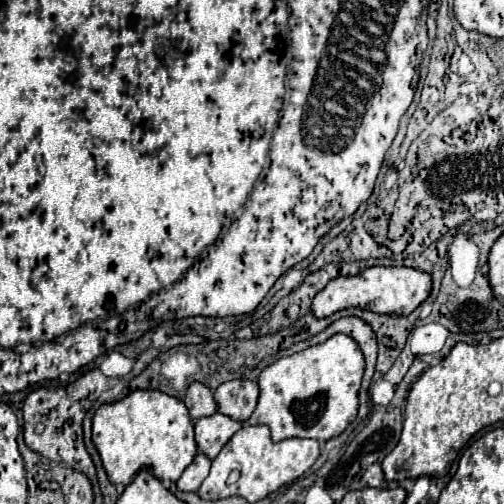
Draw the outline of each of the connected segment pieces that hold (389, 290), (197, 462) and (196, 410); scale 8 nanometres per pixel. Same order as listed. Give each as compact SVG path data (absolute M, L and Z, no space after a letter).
M371 266L357 276L333 278L313 300L311 310L317 318L327 318L337 310L345 308L369 308L377 314L411 314L431 294L433 280L427 272L417 268L393 268L393 266Z
M197 454L193 464L181 474L181 478L177 480L177 488L179 490L185 490L185 492L197 492L201 482L207 478L209 474L209 468L211 468L211 460L205 456L205 454Z
M193 382L187 388L187 394L185 394L183 402L185 402L193 420L203 418L203 416L213 416L217 412L217 402L215 402L213 392L201 382Z

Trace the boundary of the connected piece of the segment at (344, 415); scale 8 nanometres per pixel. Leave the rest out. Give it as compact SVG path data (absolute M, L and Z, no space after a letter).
M335 334L329 340L309 346L293 356L281 358L275 364L267 366L259 374L259 404L249 418L249 424L265 424L271 428L271 438L275 442L285 438L313 438L313 440L331 440L339 436L357 416L359 410L359 386L365 370L365 358L353 338L347 334Z

